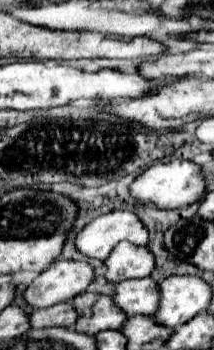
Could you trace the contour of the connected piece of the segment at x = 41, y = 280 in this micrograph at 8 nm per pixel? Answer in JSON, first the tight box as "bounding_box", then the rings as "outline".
{"bounding_box":[24,261,94,307],"outline":[[[56,261],[50,269],[42,271],[26,289],[24,297],[32,307],[50,307],[56,303],[64,303],[74,299],[78,293],[84,293],[88,285],[94,281],[94,267],[84,261]]]}

